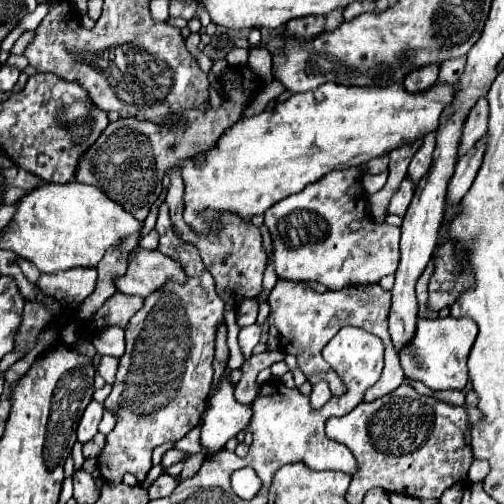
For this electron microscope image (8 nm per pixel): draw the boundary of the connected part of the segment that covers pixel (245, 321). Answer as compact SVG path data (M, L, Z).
M244 299L236 311L236 323L238 325L252 325L252 323L256 323L256 317L258 317L258 301Z

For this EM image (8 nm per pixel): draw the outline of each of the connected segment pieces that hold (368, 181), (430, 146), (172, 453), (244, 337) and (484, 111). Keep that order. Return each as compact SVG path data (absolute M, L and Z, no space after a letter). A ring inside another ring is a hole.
M388 170L378 174L371 175L367 173L362 179L363 188L367 195L373 195L385 185L388 178Z
M430 133L422 139L422 145L420 145L420 149L416 151L416 155L414 155L414 159L410 161L410 167L408 167L408 179L414 183L414 185L418 185L420 183L420 179L422 179L422 175L426 175L426 171L430 169L430 163L432 163L432 151L436 146L436 137L435 133Z
M170 449L170 451L166 451L164 453L164 457L162 457L162 461L160 461L160 465L162 465L162 471L166 471L170 465L174 465L174 463L178 463L180 459L182 459L182 451L178 451L178 449Z
M252 325L252 327L240 329L238 345L240 345L242 353L244 353L244 359L248 359L248 357L252 355L252 349L258 345L260 335L262 335L262 327L260 327L260 325Z
M480 99L464 121L462 139L458 145L458 157L466 155L466 151L470 151L470 147L474 147L474 143L478 143L478 139L484 137L486 123L488 123L488 103L486 99Z

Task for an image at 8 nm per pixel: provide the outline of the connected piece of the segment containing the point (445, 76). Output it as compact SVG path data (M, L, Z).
M458 57L458 59L450 59L450 61L442 63L438 81L442 81L442 83L456 83L460 79L460 75L462 75L464 65L466 65L466 57Z

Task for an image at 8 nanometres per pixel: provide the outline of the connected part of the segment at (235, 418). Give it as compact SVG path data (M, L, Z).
M228 367L222 375L220 387L210 395L208 409L204 413L204 427L200 435L200 445L204 447L206 455L216 455L224 449L224 443L236 437L238 431L246 429L250 421L252 409L240 405L234 399L234 383L230 381Z

